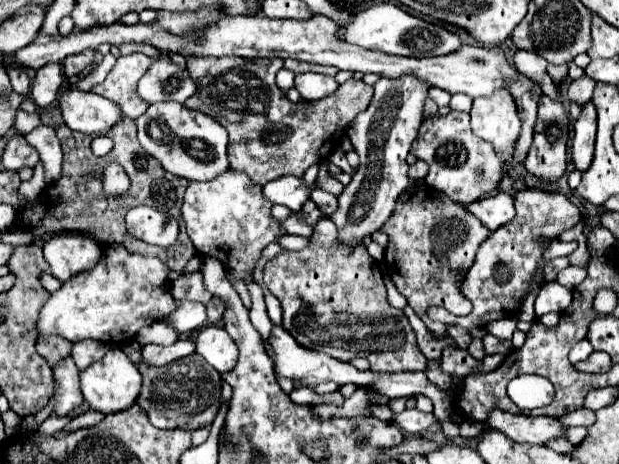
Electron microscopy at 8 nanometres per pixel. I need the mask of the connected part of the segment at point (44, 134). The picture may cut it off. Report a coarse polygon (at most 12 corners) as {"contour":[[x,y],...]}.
{"contour":[[39,125],[33,147],[45,165],[45,181],[61,177],[61,145],[55,129]]}

